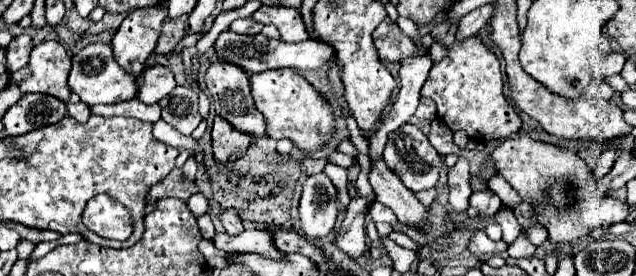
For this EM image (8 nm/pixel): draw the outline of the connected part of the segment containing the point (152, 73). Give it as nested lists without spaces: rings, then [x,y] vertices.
[[[153,66],[143,72],[143,84],[139,86],[139,100],[145,104],[155,104],[161,98],[169,96],[175,88],[175,80],[171,76],[169,66]]]

